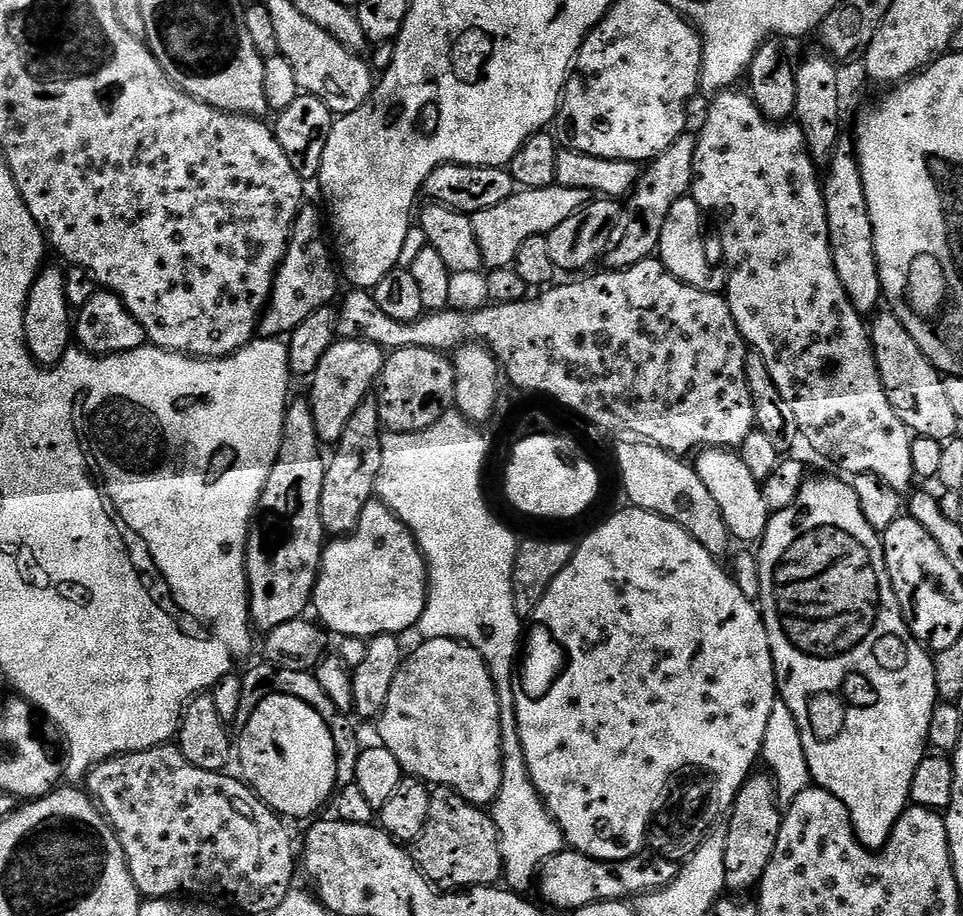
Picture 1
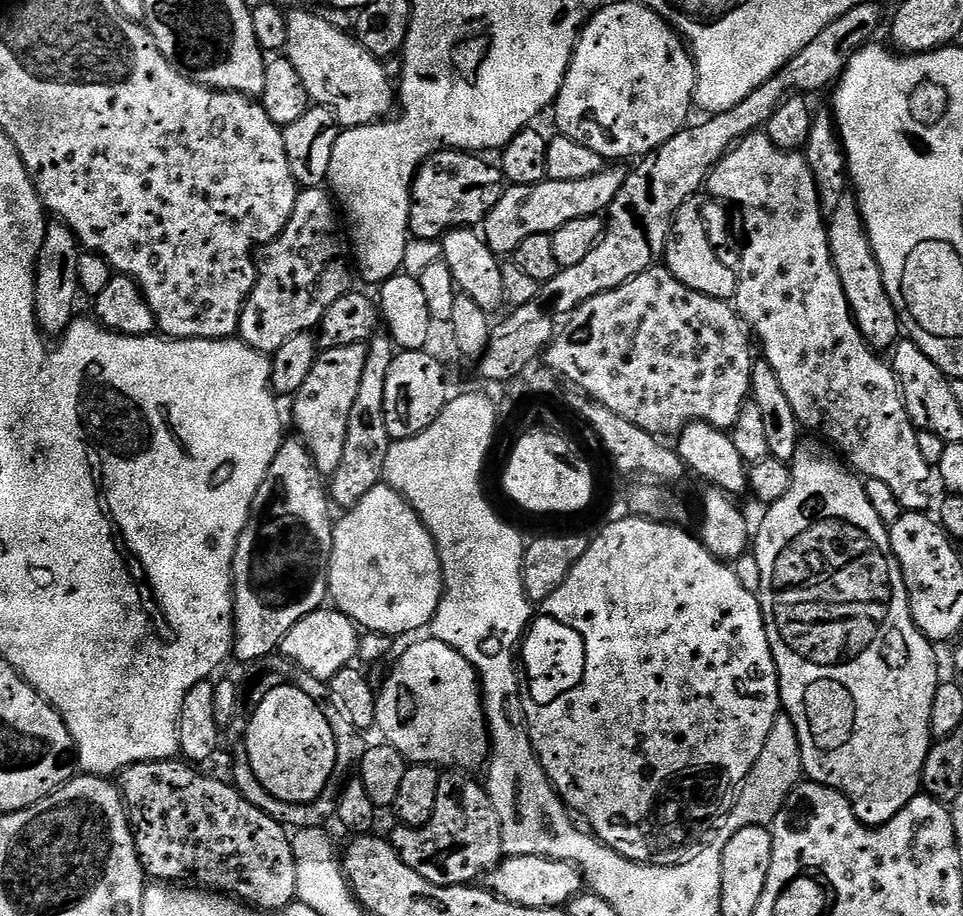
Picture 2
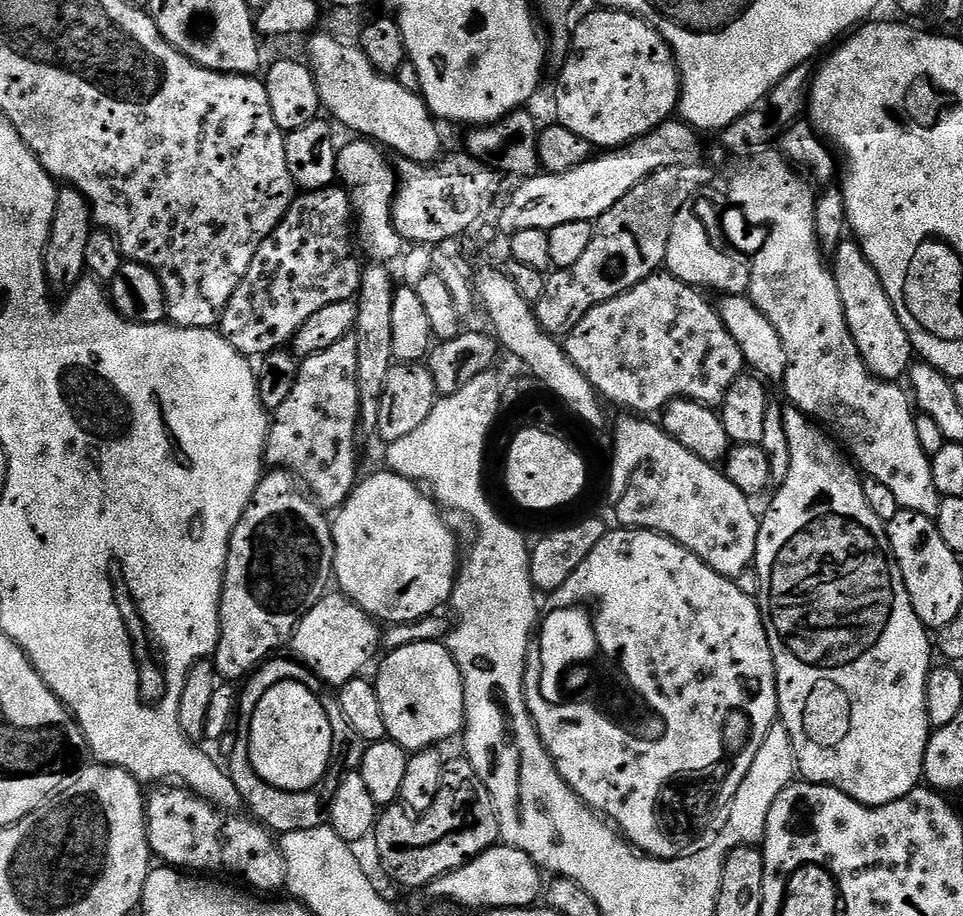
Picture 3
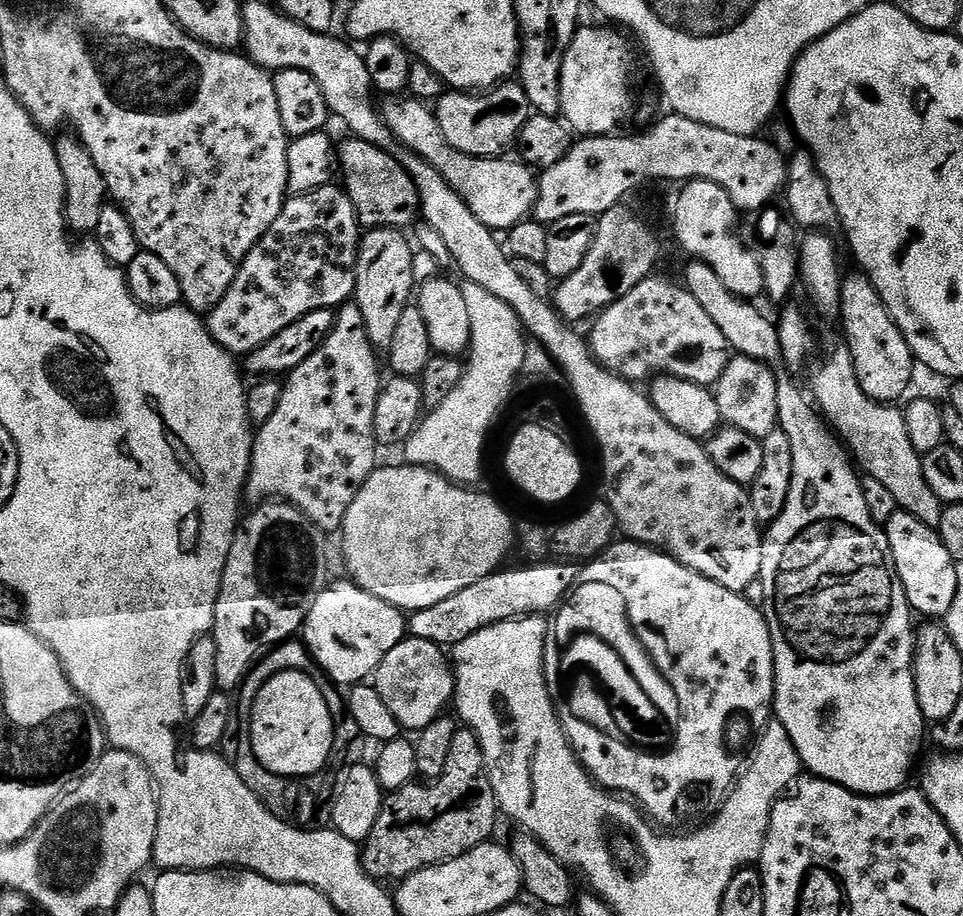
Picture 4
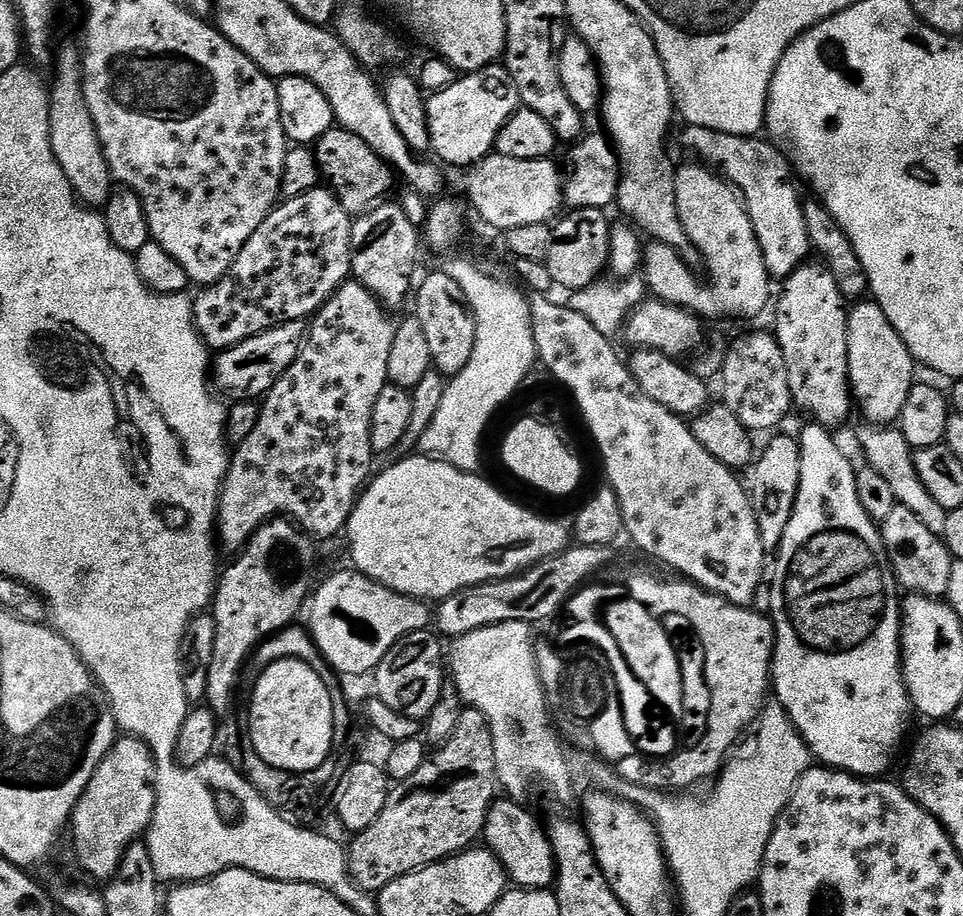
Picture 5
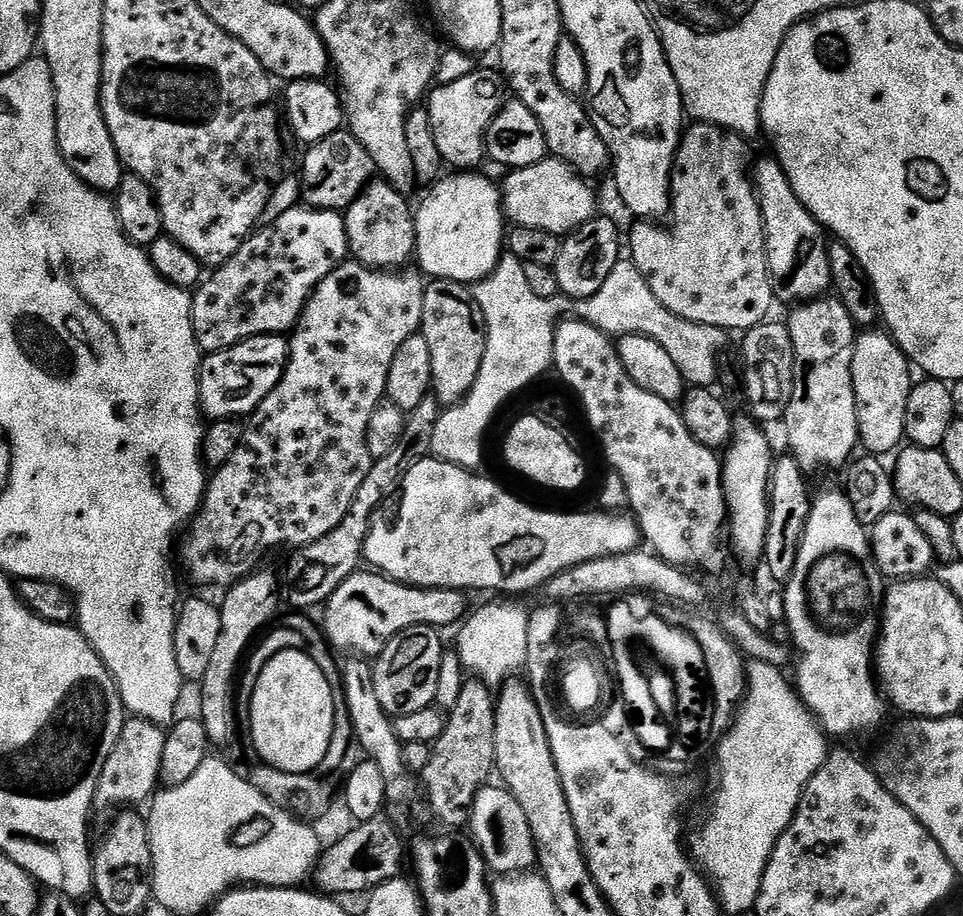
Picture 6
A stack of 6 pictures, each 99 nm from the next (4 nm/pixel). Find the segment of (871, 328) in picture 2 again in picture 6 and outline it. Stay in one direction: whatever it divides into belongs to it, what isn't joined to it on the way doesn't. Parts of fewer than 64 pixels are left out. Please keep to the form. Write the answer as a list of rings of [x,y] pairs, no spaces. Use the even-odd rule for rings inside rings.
[[[864,330],[856,337],[856,344],[852,348],[852,381],[854,382],[860,444],[865,453],[884,458],[887,457],[887,452],[895,453],[905,443],[906,402],[910,398],[910,390],[914,383],[914,377],[912,377],[914,368],[907,354],[896,345],[896,341],[887,331],[876,331]]]

